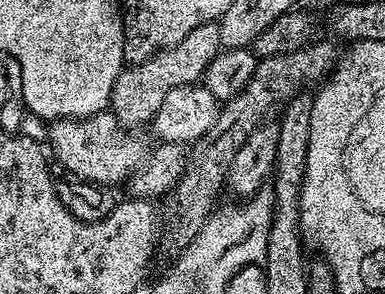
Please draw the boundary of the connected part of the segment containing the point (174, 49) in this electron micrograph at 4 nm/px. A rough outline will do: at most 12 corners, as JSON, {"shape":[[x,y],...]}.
{"shape":[[218,24],[121,69],[111,112],[147,126],[174,87],[197,84],[221,48]]}

